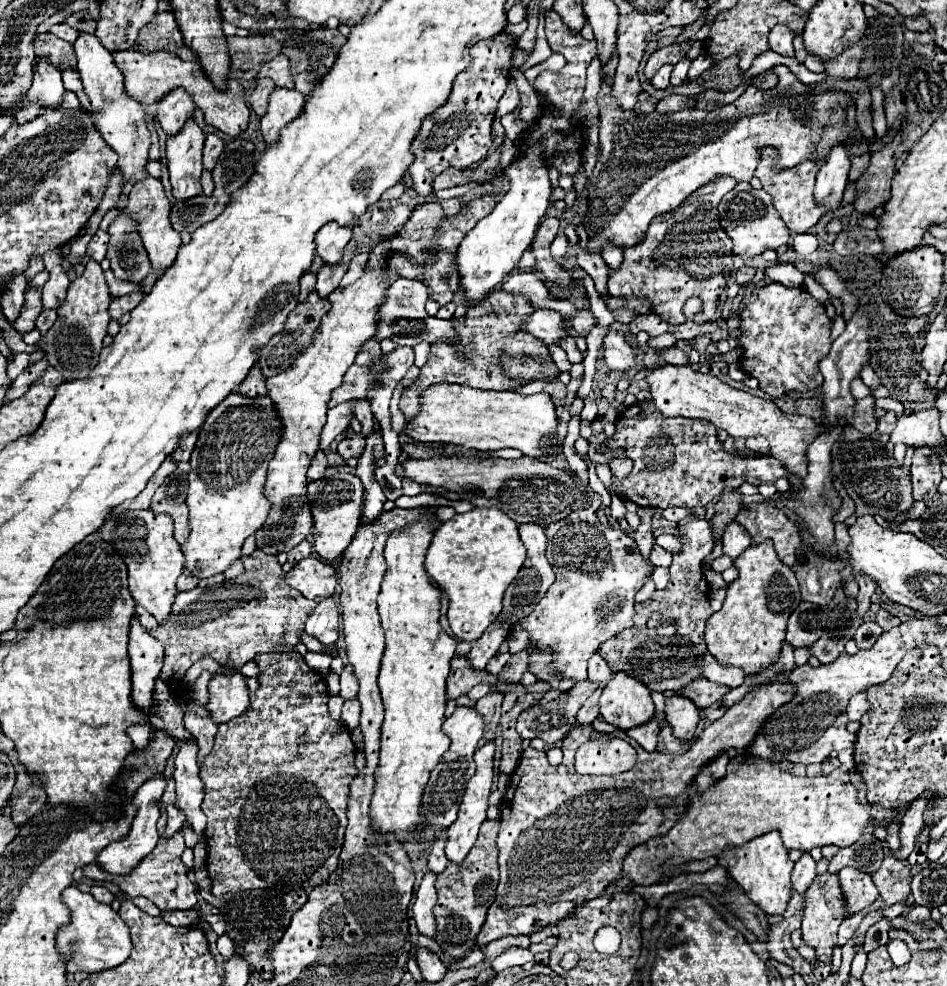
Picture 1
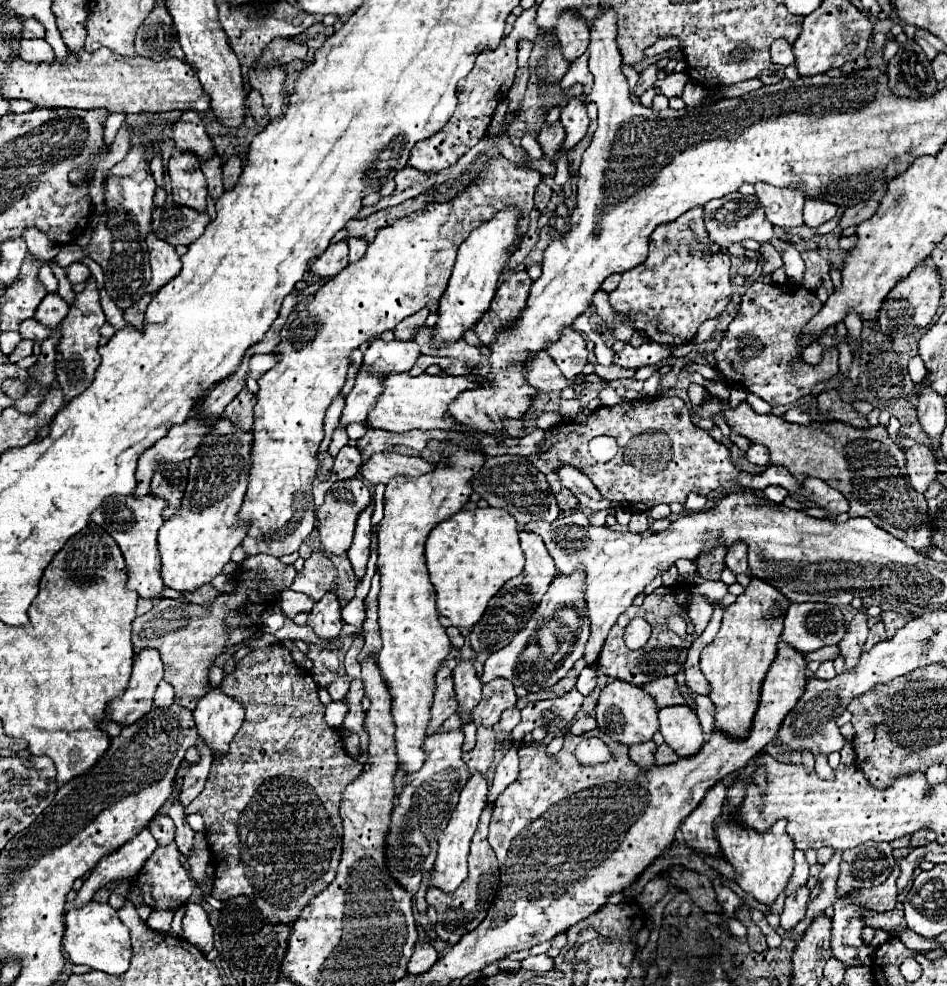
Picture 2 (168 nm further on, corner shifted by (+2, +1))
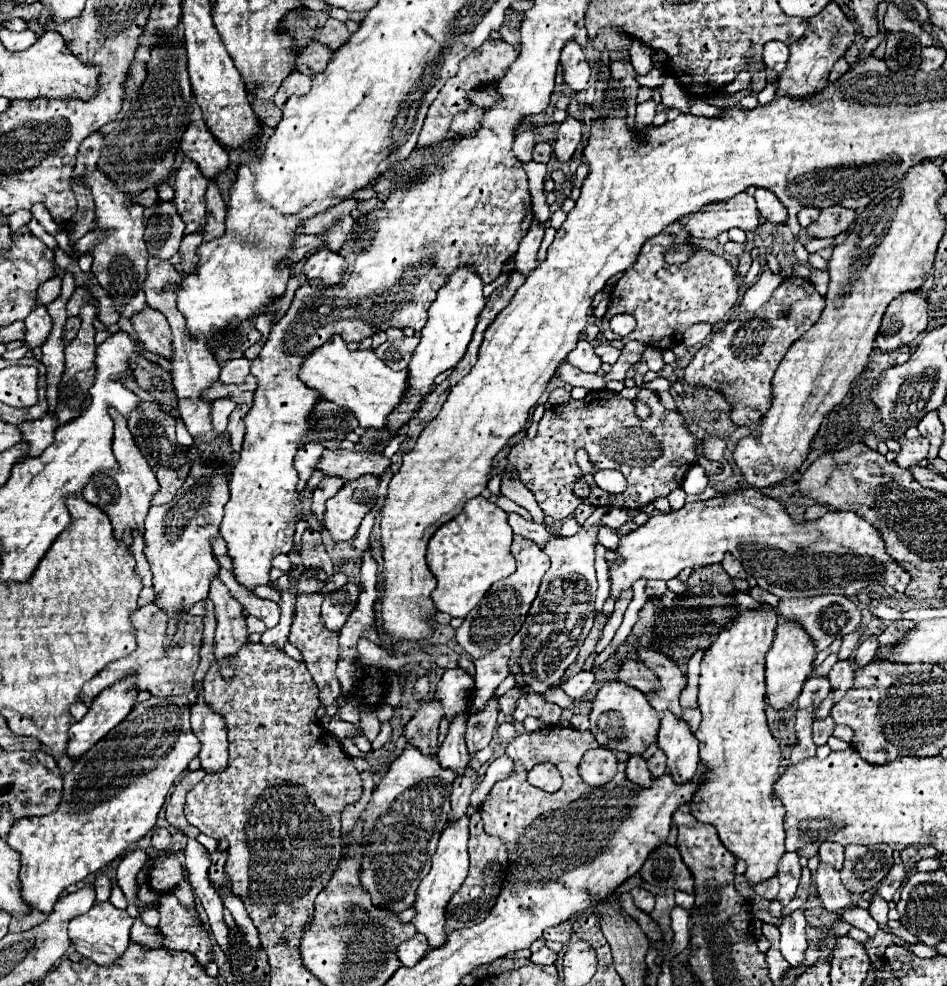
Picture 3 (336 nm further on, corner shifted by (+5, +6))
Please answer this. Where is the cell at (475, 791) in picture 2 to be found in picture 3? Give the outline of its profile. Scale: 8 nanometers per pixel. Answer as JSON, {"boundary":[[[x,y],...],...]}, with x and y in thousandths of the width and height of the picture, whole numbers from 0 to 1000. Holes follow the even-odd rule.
{"boundary":[[[491,826],[487,830],[476,832],[470,838],[470,842],[466,844],[461,864],[457,866],[457,878],[455,878],[453,886],[445,892],[445,897],[440,901],[440,913],[438,913],[440,929],[434,935],[438,937],[440,945],[451,949],[451,955],[453,955],[455,961],[464,961],[464,957],[468,957],[472,953],[468,927],[470,927],[472,913],[478,909],[478,905],[489,897],[489,892],[493,888],[493,880],[495,880],[493,852],[495,852],[495,828]]]}

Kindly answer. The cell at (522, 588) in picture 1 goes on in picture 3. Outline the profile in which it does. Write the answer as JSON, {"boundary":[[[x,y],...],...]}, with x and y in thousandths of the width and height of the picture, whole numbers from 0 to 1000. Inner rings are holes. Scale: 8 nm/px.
{"boundary":[[[544,544],[540,560],[546,568],[546,578],[537,586],[521,592],[516,600],[508,606],[508,611],[495,621],[491,631],[483,637],[483,651],[497,667],[508,667],[521,661],[525,655],[540,651],[540,647],[548,641],[550,633],[554,631],[554,625],[567,604],[573,582],[580,578],[580,564],[563,548]]]}

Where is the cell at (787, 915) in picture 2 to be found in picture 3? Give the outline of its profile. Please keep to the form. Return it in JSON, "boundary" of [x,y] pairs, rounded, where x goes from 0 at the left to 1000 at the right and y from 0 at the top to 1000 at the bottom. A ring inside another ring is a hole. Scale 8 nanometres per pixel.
{"boundary":[[[842,921],[833,929],[825,933],[825,957],[823,963],[827,972],[835,978],[842,980],[850,972],[850,961],[852,961],[852,951],[850,951],[850,921]]]}

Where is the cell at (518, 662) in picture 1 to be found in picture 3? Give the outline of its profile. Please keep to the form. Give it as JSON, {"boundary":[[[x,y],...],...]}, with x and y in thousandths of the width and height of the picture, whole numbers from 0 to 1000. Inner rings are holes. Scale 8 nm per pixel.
{"boundary":[[[518,706],[510,720],[495,724],[495,732],[493,732],[493,759],[495,759],[495,765],[516,757],[516,753],[523,744],[525,726],[527,726],[527,706]]]}

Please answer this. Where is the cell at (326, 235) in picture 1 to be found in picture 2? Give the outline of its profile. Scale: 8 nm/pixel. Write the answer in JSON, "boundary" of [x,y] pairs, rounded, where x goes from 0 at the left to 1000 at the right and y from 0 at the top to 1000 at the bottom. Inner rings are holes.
{"boundary":[[[365,244],[359,246],[351,246],[327,271],[327,275],[336,281],[353,281],[357,279],[361,273],[367,271],[367,248]]]}

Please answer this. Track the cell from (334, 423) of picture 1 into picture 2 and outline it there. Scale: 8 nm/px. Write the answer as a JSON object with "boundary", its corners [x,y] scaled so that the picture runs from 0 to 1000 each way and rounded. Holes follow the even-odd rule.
{"boundary":[[[395,344],[391,348],[391,352],[384,358],[384,370],[382,376],[376,380],[376,390],[372,395],[372,399],[365,403],[365,411],[359,423],[359,433],[365,433],[367,429],[384,429],[389,415],[393,415],[393,411],[397,411],[397,405],[403,397],[403,382],[410,378],[424,378],[424,376],[433,376],[439,368],[439,364],[444,362],[444,352],[437,346],[403,346],[403,344]]]}

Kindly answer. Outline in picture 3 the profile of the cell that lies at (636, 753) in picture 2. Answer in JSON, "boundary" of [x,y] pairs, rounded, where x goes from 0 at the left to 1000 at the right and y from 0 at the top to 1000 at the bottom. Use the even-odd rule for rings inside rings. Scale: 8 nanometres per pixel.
{"boundary":[[[668,765],[662,773],[662,787],[664,791],[671,791],[671,795],[675,797],[685,797],[687,795],[687,783],[683,779],[683,771],[677,765]]]}

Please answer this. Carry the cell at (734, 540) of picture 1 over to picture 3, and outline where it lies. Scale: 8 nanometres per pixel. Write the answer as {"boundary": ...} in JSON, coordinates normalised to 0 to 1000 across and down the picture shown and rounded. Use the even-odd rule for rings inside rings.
{"boundary":[[[770,560],[766,562],[761,574],[766,576],[766,580],[768,580],[772,586],[787,586],[787,584],[789,584],[787,578],[785,578],[785,574],[782,574],[782,570],[780,570],[774,562],[770,562]]]}

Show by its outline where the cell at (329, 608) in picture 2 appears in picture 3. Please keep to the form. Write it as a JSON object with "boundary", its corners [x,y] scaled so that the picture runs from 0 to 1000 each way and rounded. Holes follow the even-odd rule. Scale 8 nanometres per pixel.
{"boundary":[[[364,592],[358,600],[350,600],[343,604],[341,615],[339,615],[339,627],[343,635],[352,641],[358,641],[377,613],[379,604],[379,594],[377,592]]]}

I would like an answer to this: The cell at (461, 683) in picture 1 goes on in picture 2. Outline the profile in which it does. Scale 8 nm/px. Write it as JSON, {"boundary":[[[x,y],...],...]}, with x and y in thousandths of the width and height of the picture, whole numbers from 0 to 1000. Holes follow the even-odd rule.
{"boundary":[[[469,672],[463,683],[460,683],[460,701],[458,701],[458,713],[456,713],[456,721],[454,721],[454,733],[452,733],[452,745],[460,743],[467,733],[482,723],[484,713],[482,713],[482,705],[479,705],[479,693],[477,693],[477,681],[475,676]]]}

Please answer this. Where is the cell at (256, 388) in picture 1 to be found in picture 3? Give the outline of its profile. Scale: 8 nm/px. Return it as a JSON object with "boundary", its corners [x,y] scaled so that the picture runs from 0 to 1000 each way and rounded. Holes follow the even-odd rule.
{"boundary":[[[250,410],[248,416],[246,416],[244,422],[242,422],[240,440],[242,440],[242,446],[244,446],[244,454],[246,454],[248,458],[252,458],[252,456],[254,456],[254,450],[257,450],[257,442],[259,442],[257,424],[259,424],[261,418],[263,418],[263,412],[261,412],[261,410]]]}

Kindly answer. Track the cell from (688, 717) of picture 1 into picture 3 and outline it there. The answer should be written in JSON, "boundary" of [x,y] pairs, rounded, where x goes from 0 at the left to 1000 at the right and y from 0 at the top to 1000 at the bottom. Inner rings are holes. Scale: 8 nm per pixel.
{"boundary":[[[702,720],[694,744],[696,759],[704,765],[704,779],[715,793],[728,793],[738,779],[738,751],[721,728]]]}

